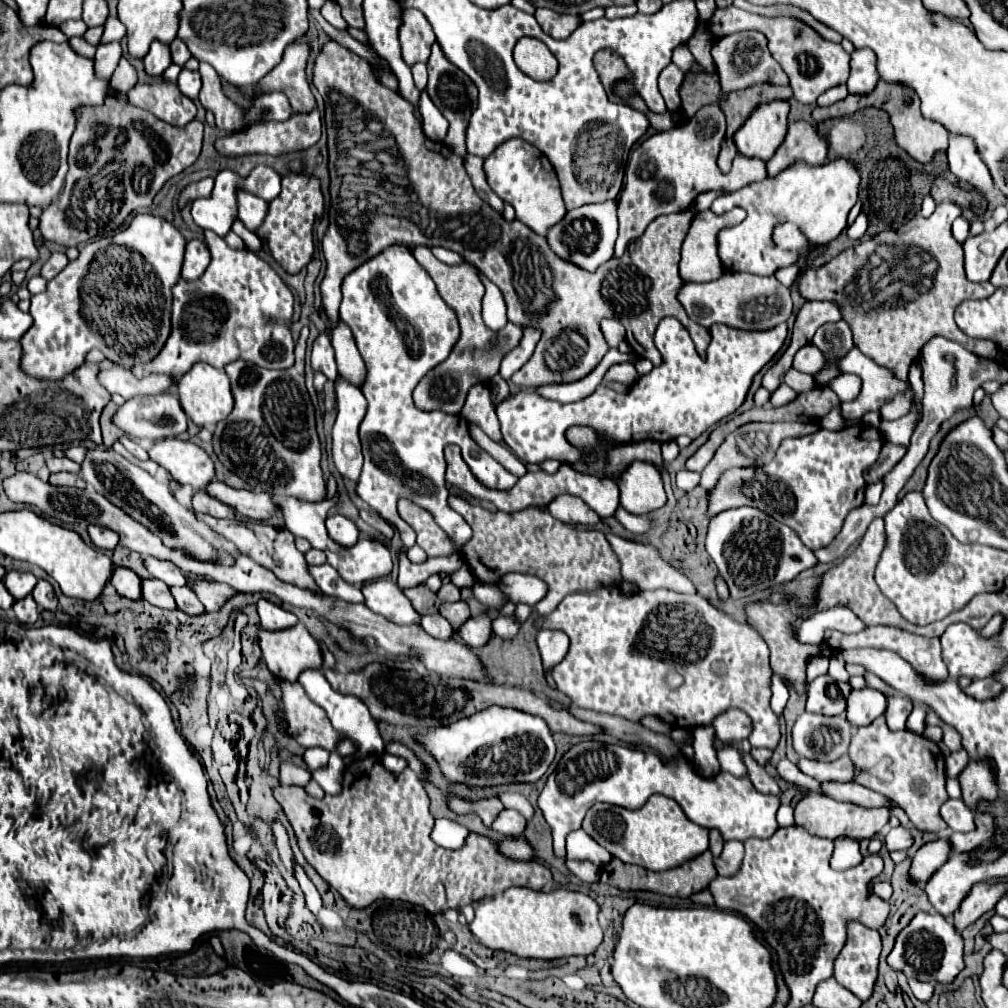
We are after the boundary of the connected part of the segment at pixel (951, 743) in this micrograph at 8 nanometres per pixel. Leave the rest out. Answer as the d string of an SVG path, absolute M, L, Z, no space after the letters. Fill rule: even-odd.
M943 724L942 726L943 737L942 742L951 750L951 752L956 752L961 749L961 736L959 733L951 726Z

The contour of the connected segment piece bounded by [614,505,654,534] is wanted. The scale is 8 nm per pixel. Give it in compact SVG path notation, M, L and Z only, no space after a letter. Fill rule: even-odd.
M622 505L618 507L618 511L614 513L614 517L622 523L624 529L628 529L628 531L634 534L644 534L650 531L652 525L654 525L647 516L632 515L632 513L628 513Z

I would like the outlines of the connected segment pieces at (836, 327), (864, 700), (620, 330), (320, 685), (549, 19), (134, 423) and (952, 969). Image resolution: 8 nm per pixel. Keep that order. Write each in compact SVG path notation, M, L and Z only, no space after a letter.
M826 323L816 331L812 343L832 359L840 359L854 347L852 333L846 323Z
M870 687L864 689L854 689L848 697L848 707L846 707L846 719L854 725L870 725L876 717L884 715L886 711L886 697Z
M604 319L602 321L602 333L606 337L606 341L610 341L610 347L618 347L618 343L624 339L624 327L620 321L616 319Z
M302 671L302 675L298 677L298 681L306 687L306 693L308 697L320 705L326 713L328 713L328 719L332 723L332 727L342 733L346 739L354 741L356 745L356 753L352 757L346 757L346 763L352 763L356 759L362 759L366 755L382 755L384 753L384 741L380 737L380 731L378 731L378 723L374 721L374 717L370 715L366 703L362 703L362 699L354 697L354 695L340 695L338 691L334 691L328 683L328 679L322 675L322 671Z
M536 9L536 19L544 29L544 33L548 33L554 39L566 39L580 25L578 15L554 13L550 9Z
M156 393L156 395L136 395L136 399L128 399L118 411L112 415L112 423L122 429L126 435L136 439L164 439L164 437L176 437L186 431L188 417L178 401L178 397L170 393Z
M918 913L908 927L904 927L898 937L892 953L888 955L888 963L900 971L900 965L910 977L916 977L920 981L932 981L932 983L952 983L954 977L962 971L962 949L964 939L956 931L956 927L938 913Z

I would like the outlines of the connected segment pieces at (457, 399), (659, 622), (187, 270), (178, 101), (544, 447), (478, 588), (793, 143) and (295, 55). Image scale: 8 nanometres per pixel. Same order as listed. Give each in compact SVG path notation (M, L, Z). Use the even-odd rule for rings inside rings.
M414 247L414 257L422 263L422 267L430 273L430 277L434 279L440 297L446 301L446 305L450 305L450 309L454 309L454 313L458 315L458 323L460 323L460 339L454 345L454 349L450 351L448 359L442 361L438 367L434 367L432 371L428 371L420 383L414 389L414 403L418 409L422 411L446 411L446 413L460 413L464 399L468 395L468 389L478 383L478 381L490 381L500 367L502 357L518 343L518 337L508 331L508 335L504 331L496 333L492 329L488 329L482 321L480 315L480 305L482 305L482 297L484 297L484 285L480 281L480 271L470 265L470 263L462 263L462 265L444 265L442 261L438 261L430 247Z
M612 585L592 593L566 595L548 617L538 617L536 625L540 629L562 629L570 637L570 649L554 667L552 677L556 687L582 709L620 715L630 721L656 715L672 727L696 727L712 723L716 715L730 707L738 707L754 721L754 731L750 735L752 747L774 751L780 741L780 721L770 707L773 672L768 661L770 651L766 641L752 627L742 625L724 611L712 607L702 595L682 595L668 589L656 589L626 597L618 587ZM670 669L676 669L684 677L684 683L676 691L664 683L664 677ZM710 681L714 681L714 693L708 689Z
M190 241L186 245L186 255L184 255L184 265L182 265L182 277L188 281L194 281L206 271L210 265L210 251L204 241Z
M164 79L152 85L136 85L128 91L128 101L170 125L186 125L196 117L196 105L180 93L176 83Z
M666 317L660 321L654 335L654 343L662 353L664 363L654 367L648 375L642 375L626 395L600 385L586 399L562 405L532 391L510 393L496 409L504 443L524 463L558 459L574 465L582 461L582 451L572 447L564 437L564 431L572 425L594 427L604 439L614 443L634 443L646 439L666 443L678 435L696 439L744 403L756 373L780 351L786 333L786 323L770 331L742 331L728 325L712 325L708 357L702 359L696 353L686 327L678 319Z
M476 583L472 591L474 591L474 597L482 601L486 607L500 607L506 601L506 597L492 583Z
M796 121L788 125L788 135L784 143L778 147L776 155L766 163L768 177L778 175L782 169L790 167L790 163L804 159L810 165L820 165L826 161L828 141L818 133L818 129L806 121Z
M292 43L284 59L278 67L266 75L258 85L254 85L256 91L270 93L270 91L284 91L292 103L294 113L310 113L314 109L314 97L310 93L308 77L306 77L306 61L308 61L308 45Z

